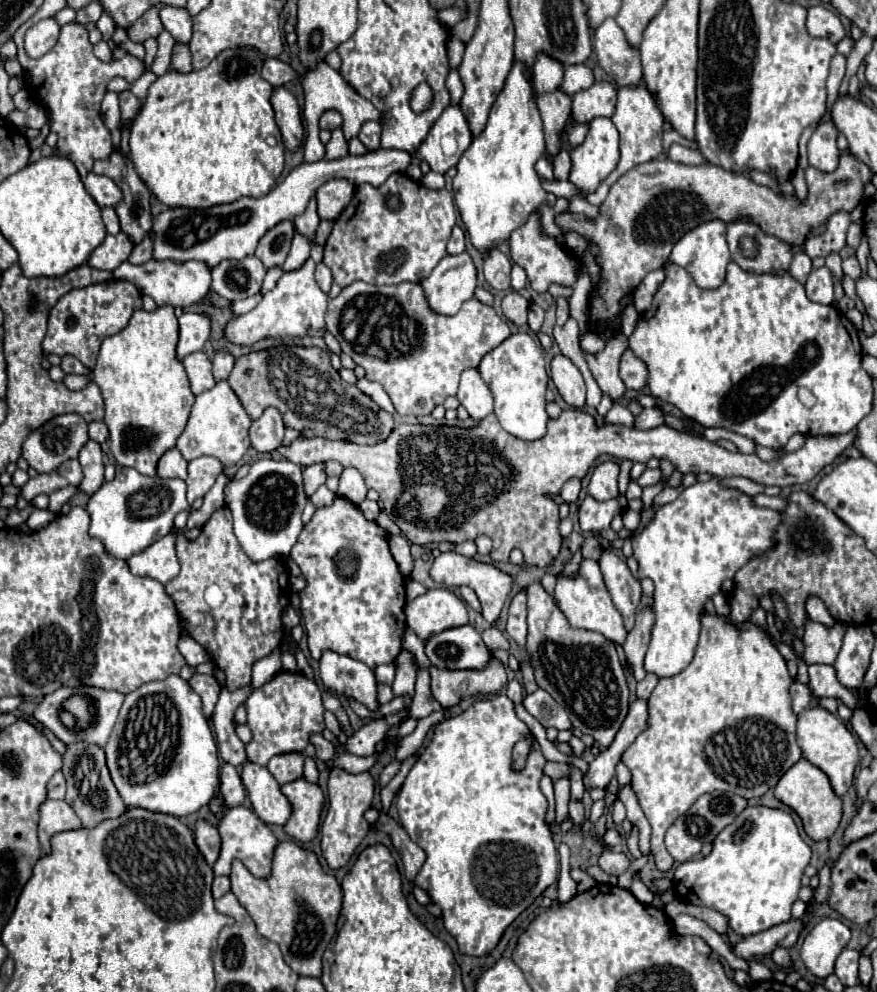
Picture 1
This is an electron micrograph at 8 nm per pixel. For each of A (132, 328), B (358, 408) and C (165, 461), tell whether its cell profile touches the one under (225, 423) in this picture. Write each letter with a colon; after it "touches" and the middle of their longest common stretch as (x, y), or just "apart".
A: touches (187, 420)
B: touches (239, 400)
C: touches (181, 453)

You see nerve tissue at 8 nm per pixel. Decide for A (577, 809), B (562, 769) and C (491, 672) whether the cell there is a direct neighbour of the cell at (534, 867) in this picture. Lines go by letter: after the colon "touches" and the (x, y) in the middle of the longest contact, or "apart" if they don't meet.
A: apart
B: touches (543, 768)
C: touches (488, 695)

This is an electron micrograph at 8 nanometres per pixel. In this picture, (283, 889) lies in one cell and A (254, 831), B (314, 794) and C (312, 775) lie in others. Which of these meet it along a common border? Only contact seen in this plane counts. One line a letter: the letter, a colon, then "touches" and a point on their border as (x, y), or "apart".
A: touches (249, 869)
B: touches (295, 840)
C: apart

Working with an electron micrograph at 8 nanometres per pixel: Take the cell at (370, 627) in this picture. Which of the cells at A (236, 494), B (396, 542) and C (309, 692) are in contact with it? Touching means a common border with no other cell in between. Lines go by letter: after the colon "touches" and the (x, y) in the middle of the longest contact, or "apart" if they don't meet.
A: touches (296, 542)
B: touches (394, 559)
C: apart

